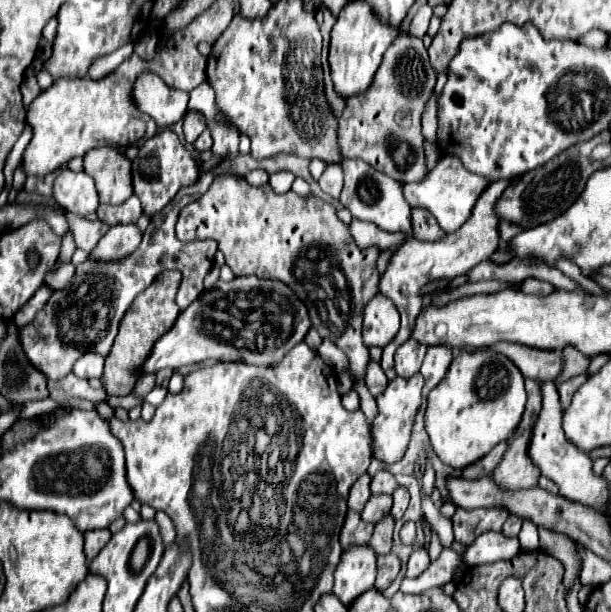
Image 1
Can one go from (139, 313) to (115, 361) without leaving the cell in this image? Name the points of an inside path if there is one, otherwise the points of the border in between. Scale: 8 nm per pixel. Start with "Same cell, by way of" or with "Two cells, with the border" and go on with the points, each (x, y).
Same cell, by way of (130, 325)

